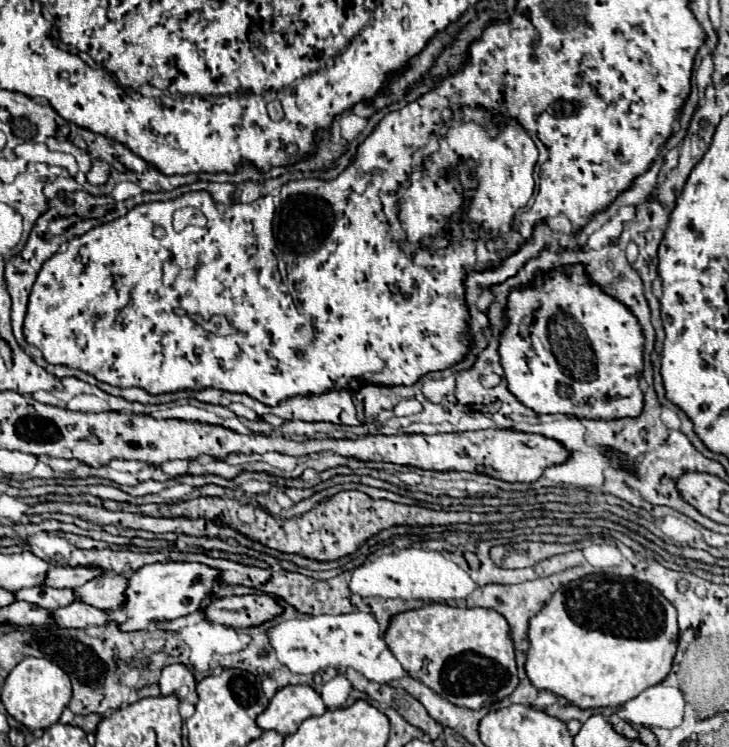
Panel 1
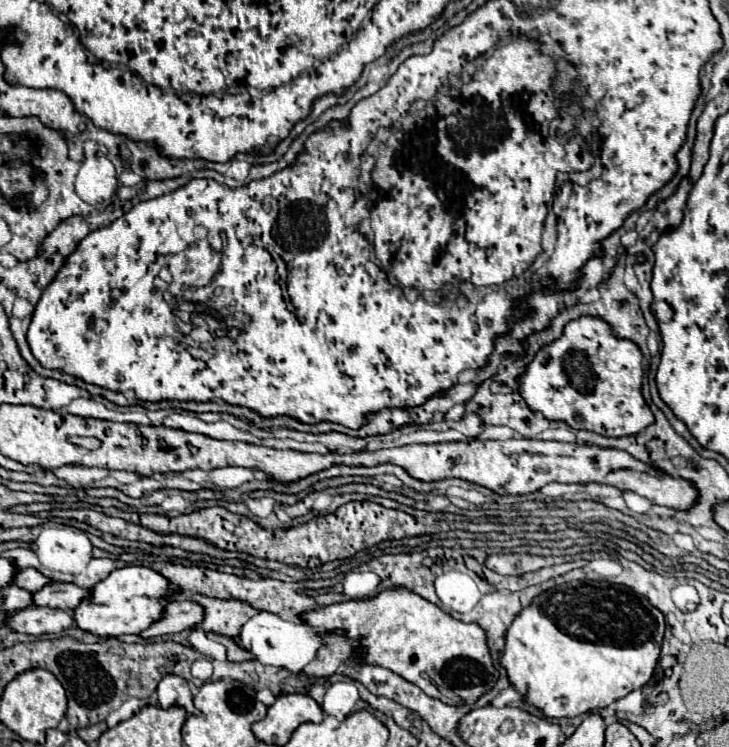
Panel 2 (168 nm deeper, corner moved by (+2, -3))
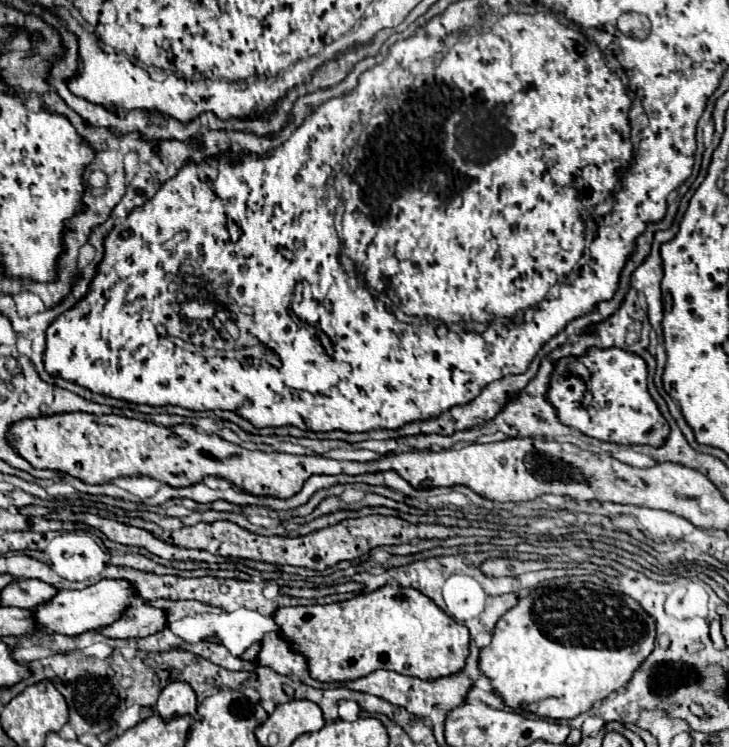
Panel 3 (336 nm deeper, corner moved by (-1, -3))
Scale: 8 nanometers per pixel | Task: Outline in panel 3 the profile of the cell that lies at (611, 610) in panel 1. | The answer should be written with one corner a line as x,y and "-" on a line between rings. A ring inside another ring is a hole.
568,583
564,587
538,587
534,589
528,597
520,599
516,607
512,607
506,615
502,615
502,619
496,623
494,629
494,639
490,643
490,647
484,647
480,653
480,669
482,673
492,681
492,685
496,687
496,693
504,699
506,705
514,707
514,709
524,709
524,711
532,711
538,717
548,717
548,719
572,719
578,717
582,713
586,713
588,709
594,707
594,703
604,701
612,691
618,691
620,687
626,687
628,681
632,679
632,675
636,673
636,669
648,659
648,655
654,651
654,643
656,643
656,619
652,615
648,615
640,603
620,591
608,589
608,587
600,587
594,583

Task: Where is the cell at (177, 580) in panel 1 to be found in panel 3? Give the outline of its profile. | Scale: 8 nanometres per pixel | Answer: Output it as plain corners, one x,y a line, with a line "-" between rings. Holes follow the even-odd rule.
102,579
96,585
90,585
82,591
62,589
58,595
40,607
36,607
34,617
42,629
62,633
62,635
80,635
86,631
102,631
104,627
112,625
120,617
124,617
126,609
136,599
136,589
126,579

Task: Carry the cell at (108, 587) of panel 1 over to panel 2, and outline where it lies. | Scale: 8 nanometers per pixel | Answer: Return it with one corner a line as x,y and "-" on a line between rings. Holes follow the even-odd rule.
47,583
47,587
41,587
39,591
31,593
31,599
35,605
45,605
53,609
69,611
81,603
89,595
91,589
81,589
73,583

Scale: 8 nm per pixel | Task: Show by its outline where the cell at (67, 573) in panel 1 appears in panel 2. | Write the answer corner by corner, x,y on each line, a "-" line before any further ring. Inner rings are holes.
21,569
19,575
15,575
15,587
23,587
27,591
39,591
39,587
51,583
45,575
41,575
37,569

